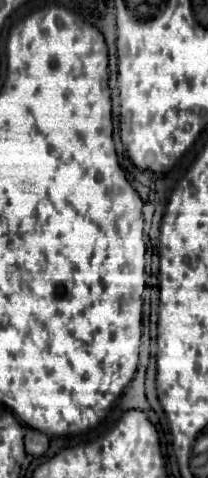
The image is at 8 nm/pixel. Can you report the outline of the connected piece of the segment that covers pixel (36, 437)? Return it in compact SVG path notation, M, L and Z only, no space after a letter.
M27 428L25 430L25 450L29 454L35 454L35 456L41 456L45 454L49 446L49 436L39 432L39 430L33 430L33 428Z

